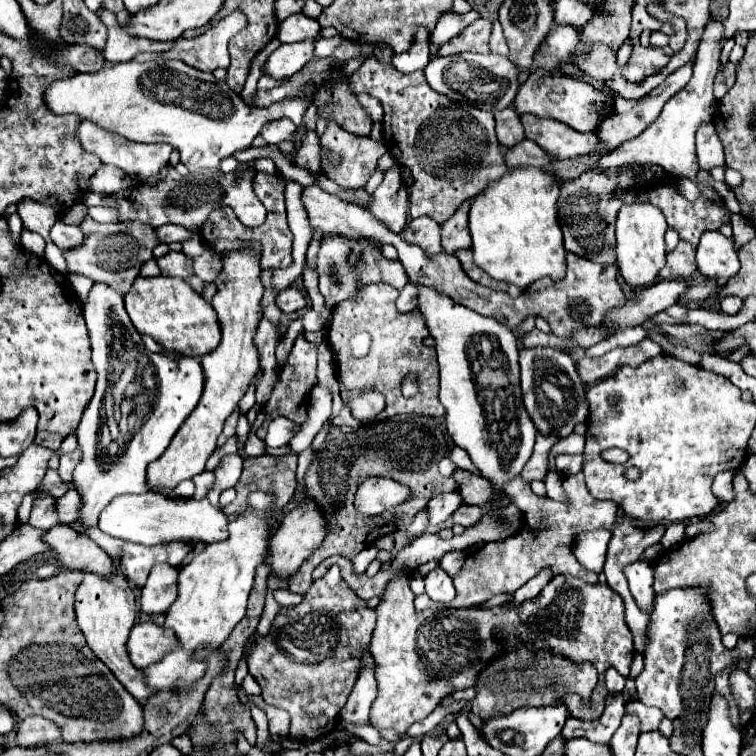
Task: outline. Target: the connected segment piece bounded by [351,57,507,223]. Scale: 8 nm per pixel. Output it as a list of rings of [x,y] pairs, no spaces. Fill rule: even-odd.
[[[369,57],[361,65],[361,77],[351,77],[351,89],[355,93],[369,93],[377,97],[385,109],[383,141],[387,145],[387,151],[397,159],[401,167],[409,169],[415,179],[413,187],[409,189],[409,203],[411,203],[409,213],[413,219],[421,215],[429,215],[437,223],[445,223],[465,199],[473,199],[485,189],[485,185],[501,179],[501,175],[507,173],[503,147],[499,145],[495,137],[493,113],[451,101],[449,97],[429,89],[429,83],[423,71],[405,75],[405,73],[399,73],[393,65],[383,67],[375,57]]]

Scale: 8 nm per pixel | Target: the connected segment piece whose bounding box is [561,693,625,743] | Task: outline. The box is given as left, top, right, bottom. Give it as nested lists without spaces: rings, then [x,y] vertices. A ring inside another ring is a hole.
[[[609,693],[607,695],[607,707],[603,711],[603,715],[595,721],[581,721],[575,717],[569,717],[565,723],[565,729],[561,731],[561,735],[565,739],[573,739],[573,737],[585,737],[593,743],[609,743],[613,733],[617,731],[621,717],[625,713],[625,699],[621,693]]]

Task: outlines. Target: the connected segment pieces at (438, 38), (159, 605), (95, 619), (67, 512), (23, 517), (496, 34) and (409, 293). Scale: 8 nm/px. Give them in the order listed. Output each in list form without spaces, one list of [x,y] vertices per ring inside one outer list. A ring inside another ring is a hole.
[[[469,11],[465,15],[459,15],[459,13],[449,13],[445,17],[441,17],[441,21],[437,23],[435,31],[431,33],[429,37],[429,55],[431,59],[435,57],[435,51],[437,47],[441,47],[443,43],[447,43],[451,37],[455,37],[457,33],[461,33],[467,25],[471,25],[473,21],[481,18],[481,15],[477,11]]]
[[[157,563],[145,587],[141,589],[141,611],[145,613],[165,613],[177,599],[177,575],[179,565]]]
[[[119,565],[119,575],[113,575],[113,577],[97,577],[97,575],[85,573],[83,585],[77,589],[77,595],[75,595],[75,613],[77,613],[77,623],[87,639],[87,645],[93,649],[93,653],[113,671],[119,683],[137,701],[149,699],[153,695],[153,689],[145,683],[143,671],[139,671],[131,663],[127,653],[127,637],[137,619],[137,605],[135,605],[133,589],[129,587],[127,577],[121,573],[121,565]]]
[[[69,489],[65,497],[57,499],[57,515],[61,523],[73,523],[79,519],[79,509],[81,509],[81,495],[77,489]]]
[[[34,493],[26,495],[18,509],[18,519],[21,524],[26,524],[29,520],[29,514],[32,508]]]
[[[495,21],[493,23],[493,33],[491,33],[491,51],[497,53],[497,55],[507,55],[509,49],[507,49],[507,41],[503,37],[503,31],[501,31],[501,23]]]
[[[407,283],[405,289],[401,289],[399,299],[397,299],[397,309],[401,313],[409,313],[413,309],[417,309],[417,287],[413,283]]]

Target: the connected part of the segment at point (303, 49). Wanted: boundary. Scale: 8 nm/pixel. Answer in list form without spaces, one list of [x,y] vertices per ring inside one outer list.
[[[313,39],[279,45],[279,49],[275,49],[269,55],[269,59],[265,63],[265,73],[273,79],[287,79],[293,73],[297,73],[299,69],[303,69],[313,59],[313,51],[315,51]]]

